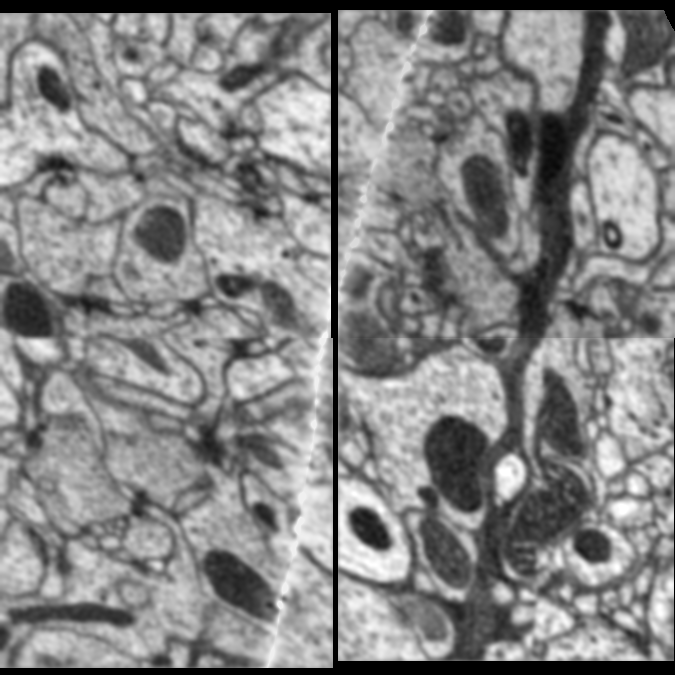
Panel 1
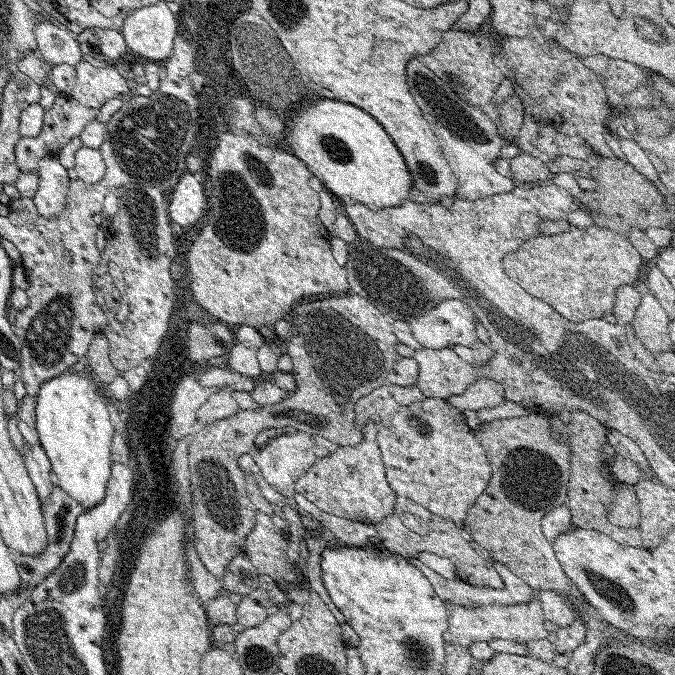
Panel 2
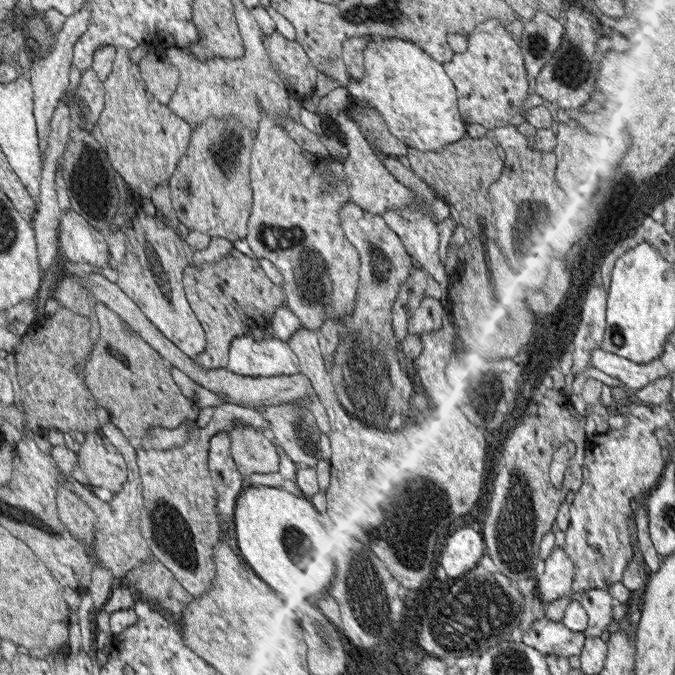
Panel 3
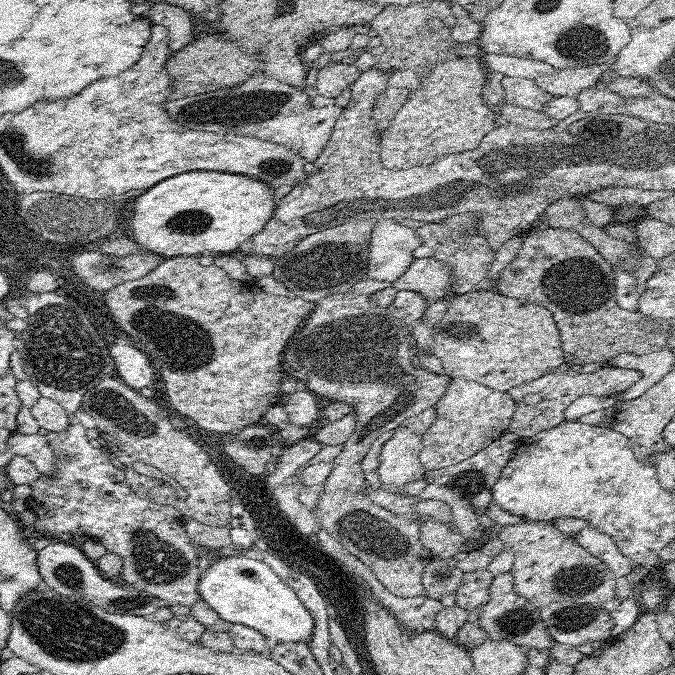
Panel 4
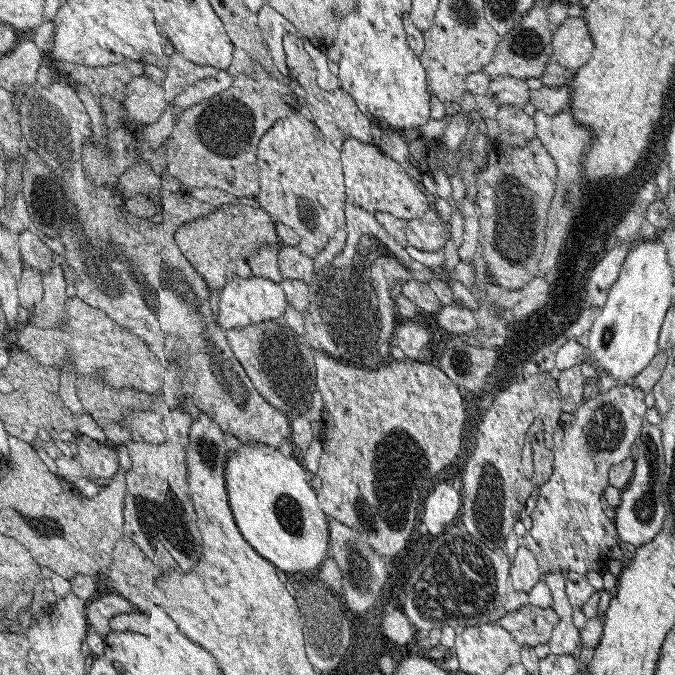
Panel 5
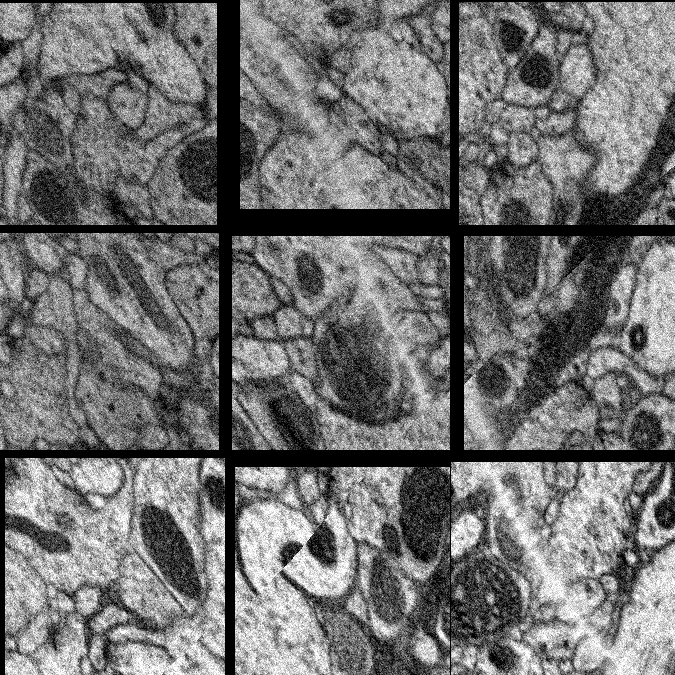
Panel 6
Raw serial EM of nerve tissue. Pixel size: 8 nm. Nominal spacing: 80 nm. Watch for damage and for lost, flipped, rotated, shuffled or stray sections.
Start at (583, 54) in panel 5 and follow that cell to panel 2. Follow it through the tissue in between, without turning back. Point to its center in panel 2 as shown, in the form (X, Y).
(224, 674)

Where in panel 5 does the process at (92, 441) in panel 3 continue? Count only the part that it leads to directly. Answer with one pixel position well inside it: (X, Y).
(95, 460)

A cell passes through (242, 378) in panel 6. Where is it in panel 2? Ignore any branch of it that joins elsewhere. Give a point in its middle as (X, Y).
(449, 324)

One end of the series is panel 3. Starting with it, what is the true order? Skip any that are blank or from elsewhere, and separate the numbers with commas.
3, 1, 6, 5, 4, 2

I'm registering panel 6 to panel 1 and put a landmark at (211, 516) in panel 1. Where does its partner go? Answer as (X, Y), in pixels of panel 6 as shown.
(169, 477)

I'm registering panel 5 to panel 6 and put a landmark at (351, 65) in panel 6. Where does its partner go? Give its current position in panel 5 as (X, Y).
(347, 59)

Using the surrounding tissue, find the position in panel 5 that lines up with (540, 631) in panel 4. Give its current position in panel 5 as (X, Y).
(520, 21)

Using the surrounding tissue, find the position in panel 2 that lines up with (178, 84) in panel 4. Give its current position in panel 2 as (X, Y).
(427, 52)

